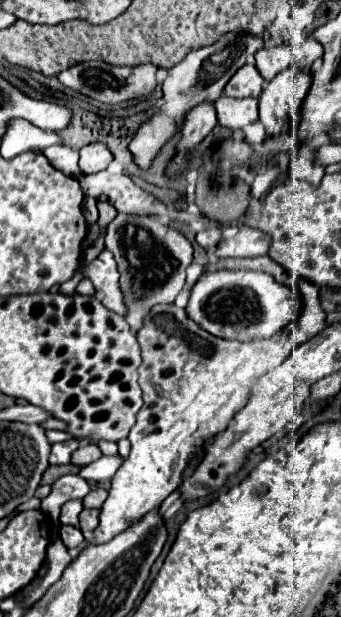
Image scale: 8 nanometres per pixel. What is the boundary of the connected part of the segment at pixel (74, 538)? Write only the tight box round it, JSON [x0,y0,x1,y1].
[61,526,85,550]

